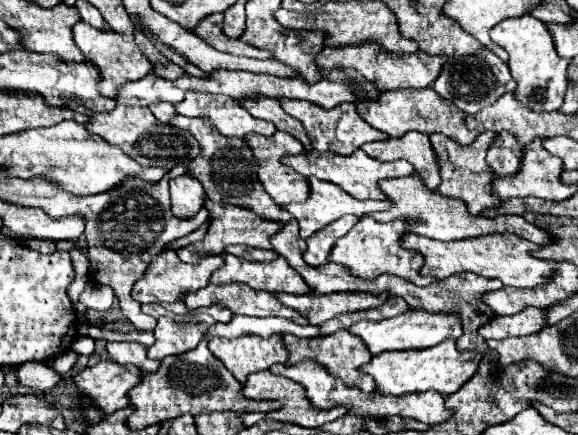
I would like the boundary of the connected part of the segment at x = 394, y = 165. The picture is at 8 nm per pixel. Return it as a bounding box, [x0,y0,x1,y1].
[283,149,413,201]

